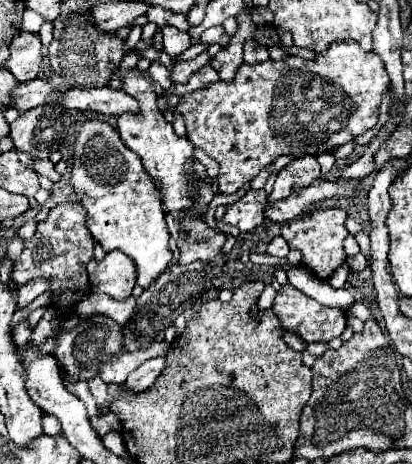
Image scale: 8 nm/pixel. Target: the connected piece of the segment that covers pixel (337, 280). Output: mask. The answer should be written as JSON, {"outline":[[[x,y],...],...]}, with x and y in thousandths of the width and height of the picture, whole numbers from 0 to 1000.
{"outline":[[[835,567],[835,571],[825,571],[825,575],[811,584],[811,593],[796,601],[796,610],[801,610],[811,623],[830,623],[835,610],[840,610],[840,601],[845,601],[845,588],[850,588],[850,575],[840,575],[840,567]]]}

